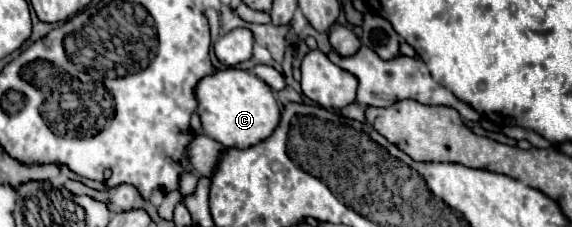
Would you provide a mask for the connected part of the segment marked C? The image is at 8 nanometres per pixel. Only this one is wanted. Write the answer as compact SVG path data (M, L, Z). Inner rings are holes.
M234 67L202 77L202 81L196 85L196 101L204 135L222 143L224 147L246 149L258 141L264 141L276 129L280 117L280 107L270 87L256 75Z

